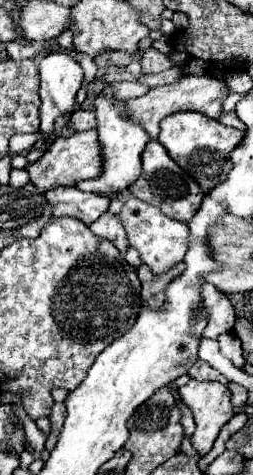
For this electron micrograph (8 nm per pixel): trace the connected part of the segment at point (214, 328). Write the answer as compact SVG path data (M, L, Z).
M213 284L201 286L201 308L205 308L205 312L207 312L205 338L217 340L219 334L233 332L233 324L237 320L233 304Z

